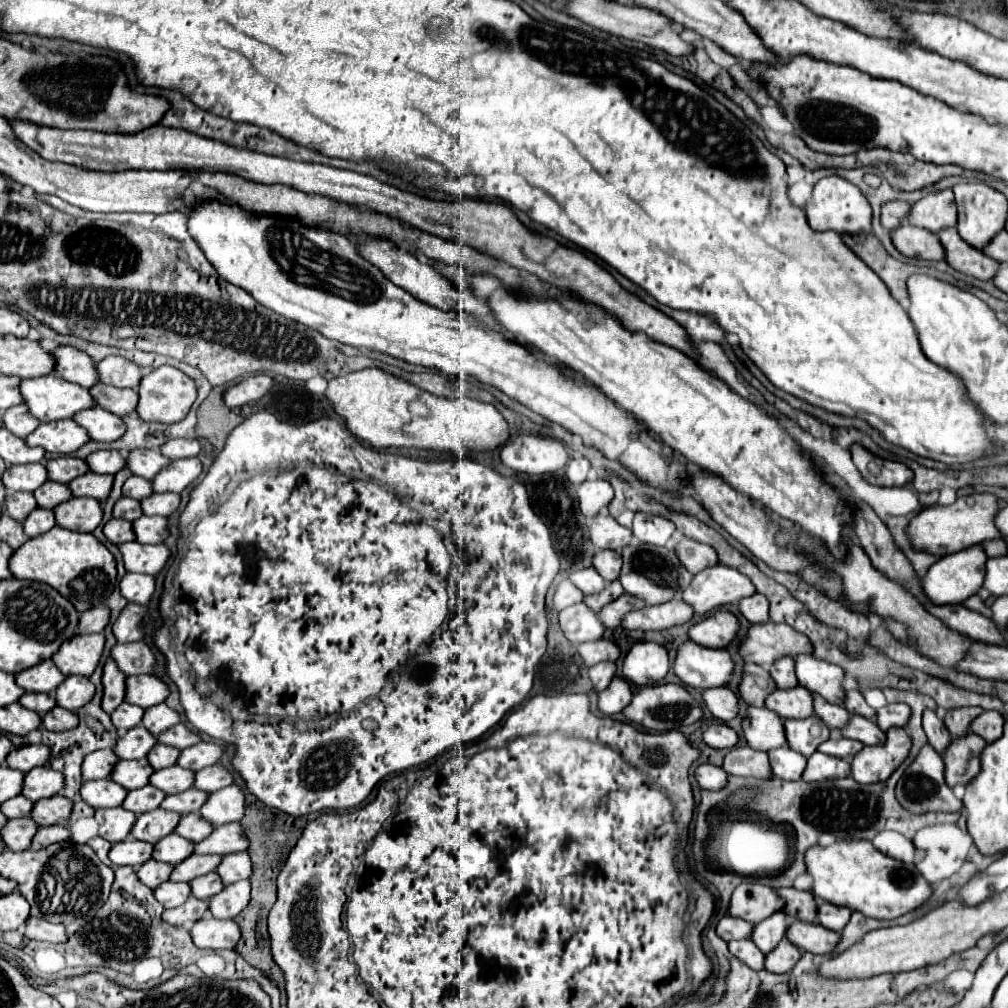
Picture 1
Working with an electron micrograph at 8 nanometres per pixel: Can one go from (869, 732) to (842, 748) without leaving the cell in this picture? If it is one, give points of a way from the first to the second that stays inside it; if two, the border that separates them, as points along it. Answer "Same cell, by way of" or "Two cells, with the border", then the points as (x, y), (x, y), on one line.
Two cells, with the border (840, 736), (842, 738), (849, 738), (852, 740), (861, 741), (861, 743), (863, 743), (863, 745), (866, 746)

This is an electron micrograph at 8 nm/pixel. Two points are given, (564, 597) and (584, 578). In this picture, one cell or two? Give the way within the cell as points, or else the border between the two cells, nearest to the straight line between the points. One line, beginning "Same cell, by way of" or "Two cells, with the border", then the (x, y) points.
Two cells, with the border (568, 577), (573, 582), (573, 585), (575, 585), (575, 587), (578, 587), (586, 596)

